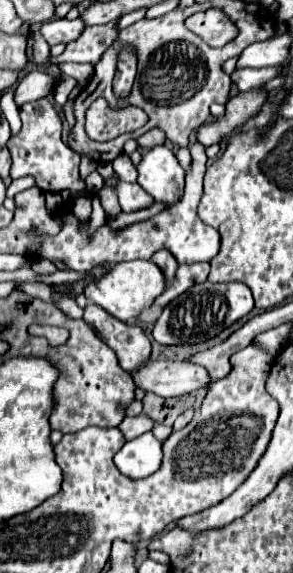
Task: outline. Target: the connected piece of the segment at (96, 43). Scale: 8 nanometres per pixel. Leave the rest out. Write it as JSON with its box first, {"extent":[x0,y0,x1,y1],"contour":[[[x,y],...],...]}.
{"extent":[47,23,117,65],"contour":[[[115,23],[113,25],[93,25],[83,31],[79,39],[75,39],[71,45],[65,47],[65,51],[57,57],[49,57],[47,65],[59,65],[65,61],[75,61],[75,63],[97,63],[99,55],[115,41],[117,31]]]}

